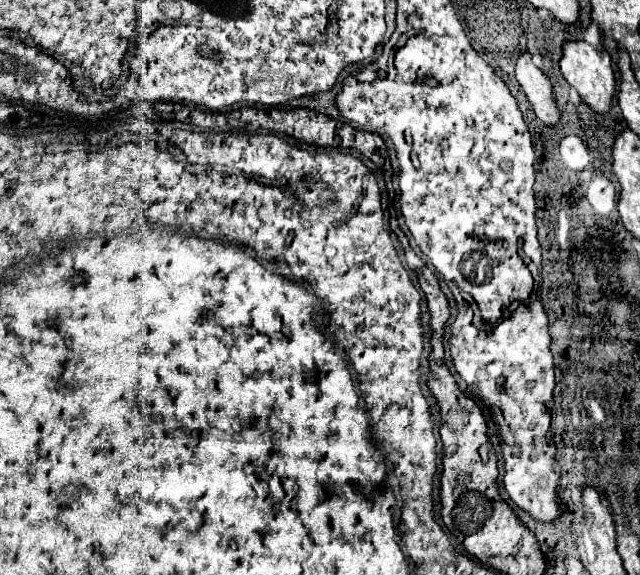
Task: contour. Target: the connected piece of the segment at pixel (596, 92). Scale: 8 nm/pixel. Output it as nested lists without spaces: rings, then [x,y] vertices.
[[[565,41],[561,57],[561,73],[595,113],[609,111],[611,97],[615,93],[615,77],[611,69],[611,57],[603,45],[589,45],[585,41]]]

